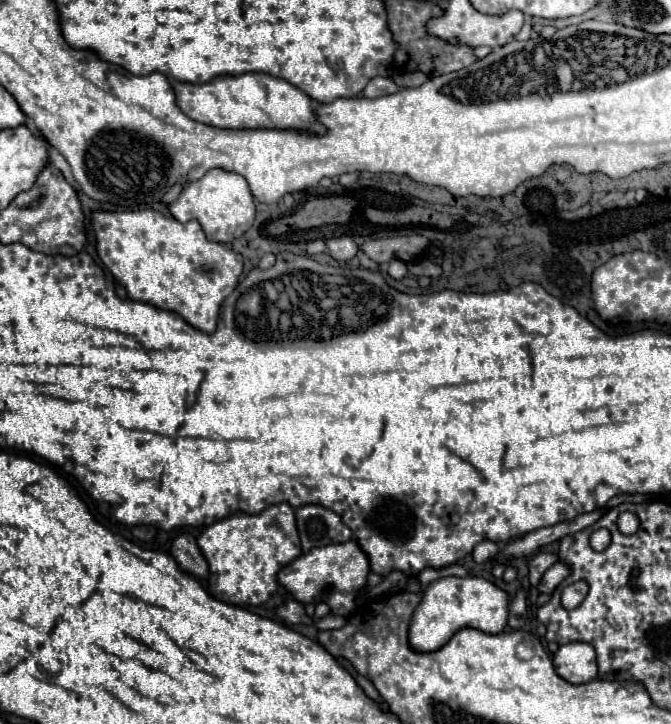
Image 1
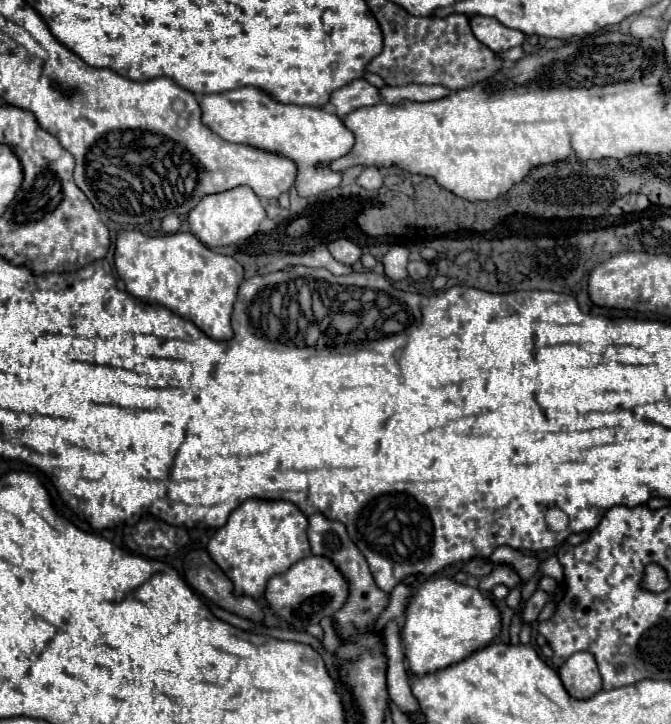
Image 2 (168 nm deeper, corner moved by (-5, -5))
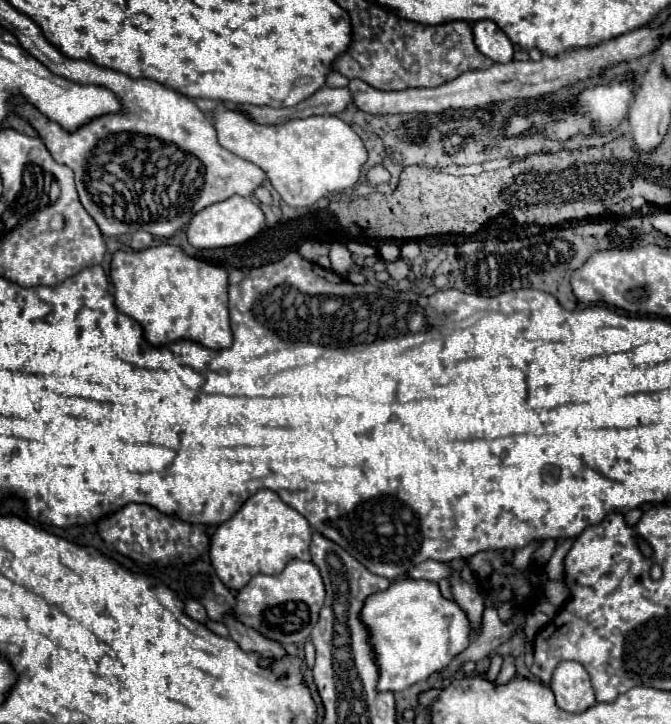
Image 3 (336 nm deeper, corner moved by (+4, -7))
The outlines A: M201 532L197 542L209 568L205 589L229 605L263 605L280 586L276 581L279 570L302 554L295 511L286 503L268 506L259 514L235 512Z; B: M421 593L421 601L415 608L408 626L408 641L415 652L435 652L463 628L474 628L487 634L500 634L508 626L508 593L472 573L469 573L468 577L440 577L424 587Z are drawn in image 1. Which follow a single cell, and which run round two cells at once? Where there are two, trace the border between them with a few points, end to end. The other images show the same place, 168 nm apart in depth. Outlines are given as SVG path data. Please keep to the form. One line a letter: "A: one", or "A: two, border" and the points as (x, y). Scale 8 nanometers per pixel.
A: one
B: one

